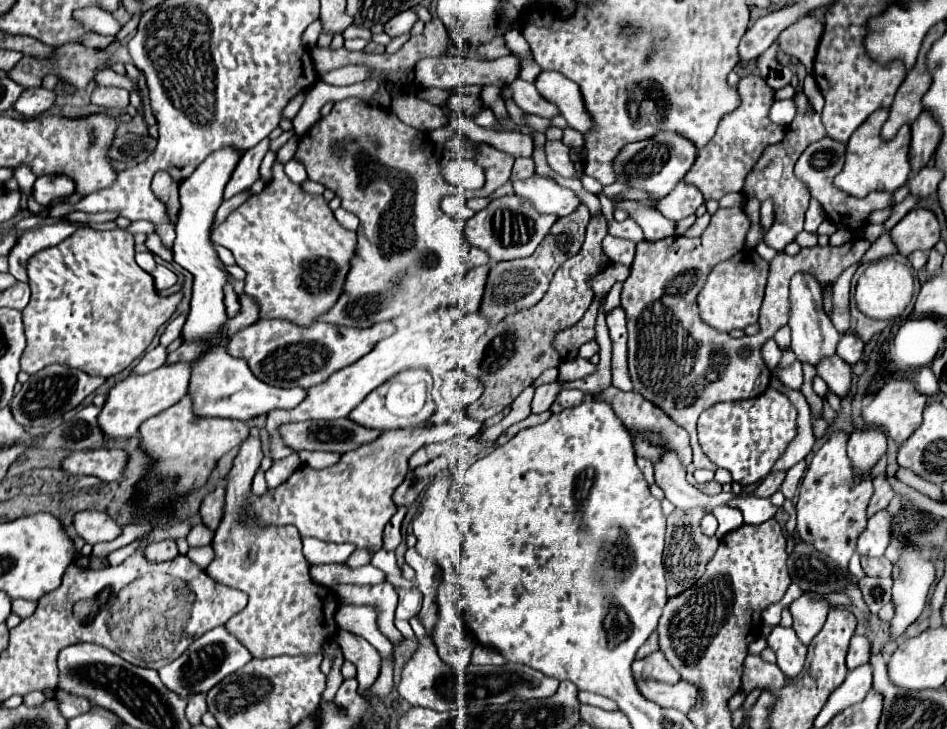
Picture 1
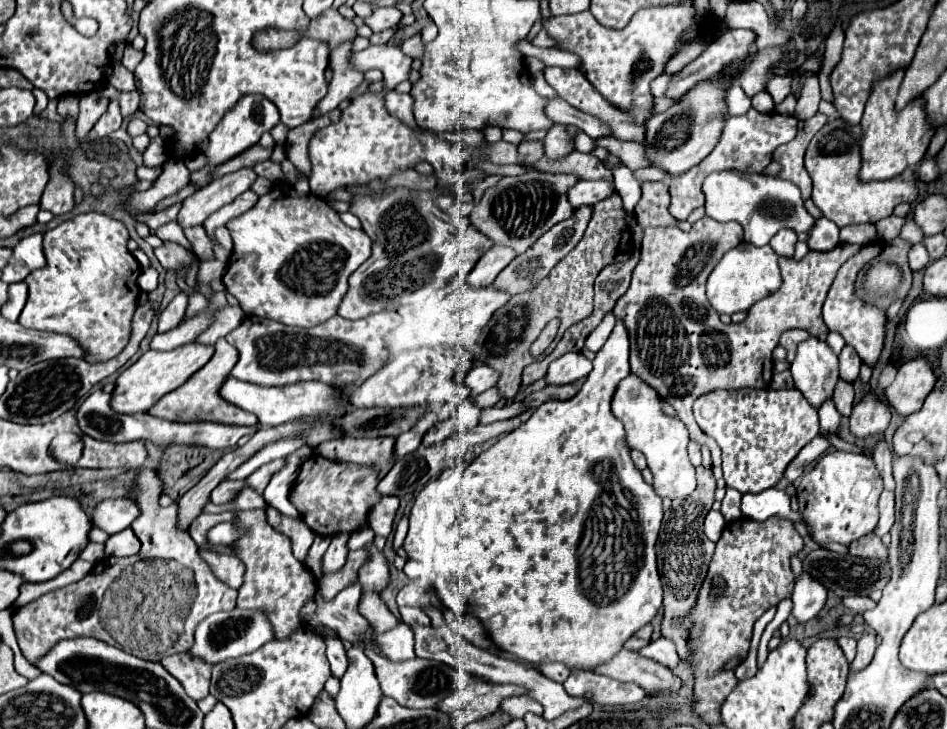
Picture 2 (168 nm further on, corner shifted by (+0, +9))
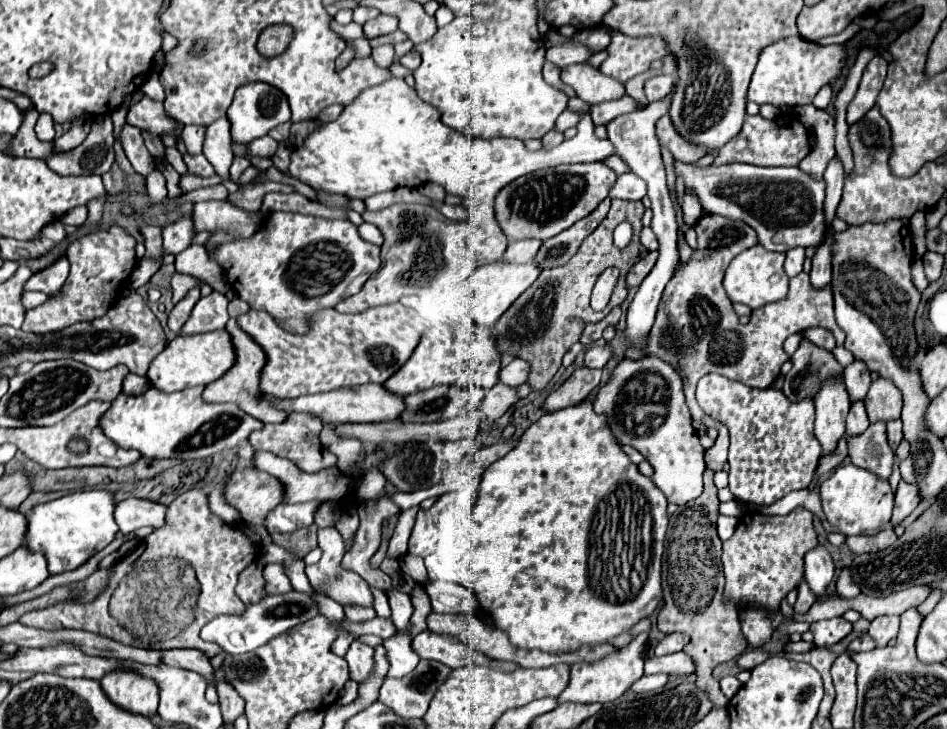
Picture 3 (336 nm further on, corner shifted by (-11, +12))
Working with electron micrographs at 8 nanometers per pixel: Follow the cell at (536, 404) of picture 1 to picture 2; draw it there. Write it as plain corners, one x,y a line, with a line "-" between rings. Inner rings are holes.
565,353
549,365
545,375
547,385
565,385
581,377
587,377
591,371
591,361
583,353

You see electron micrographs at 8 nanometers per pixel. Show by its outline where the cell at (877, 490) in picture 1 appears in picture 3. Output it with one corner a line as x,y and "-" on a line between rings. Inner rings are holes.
902,420
888,422
888,444
890,444
890,448
896,450
900,440
902,440

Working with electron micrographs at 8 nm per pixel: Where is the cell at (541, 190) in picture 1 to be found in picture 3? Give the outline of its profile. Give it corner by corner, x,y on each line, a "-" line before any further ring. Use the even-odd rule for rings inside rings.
626,172
620,174
610,188
610,198
624,198
624,200
642,200
646,196
646,182
636,178
636,174

